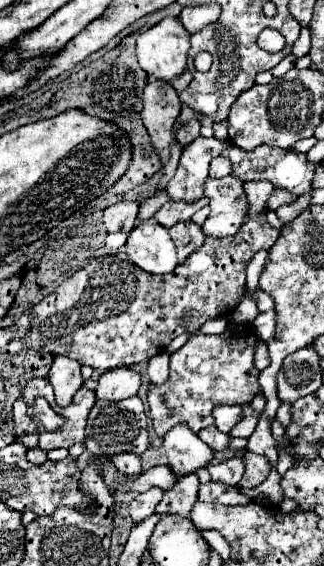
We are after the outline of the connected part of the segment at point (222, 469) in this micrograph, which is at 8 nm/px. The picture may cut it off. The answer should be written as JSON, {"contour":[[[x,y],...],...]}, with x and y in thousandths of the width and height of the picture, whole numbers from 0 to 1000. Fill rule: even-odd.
{"contour":[[[747,799],[722,802],[716,809],[704,809],[704,813],[679,816],[679,820],[642,823],[642,834],[648,834],[654,848],[698,852],[710,859],[735,859],[741,845],[753,837],[753,806],[747,806]]]}

